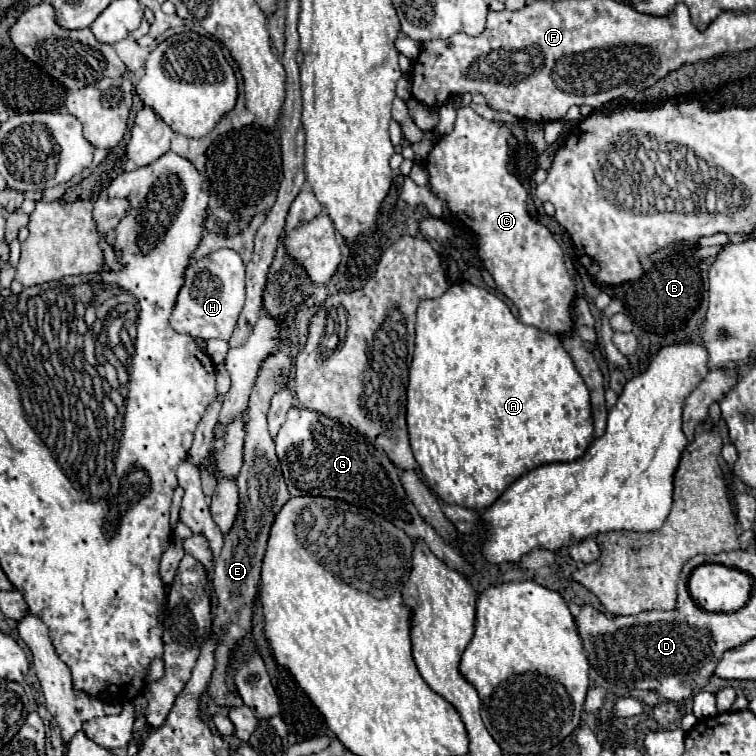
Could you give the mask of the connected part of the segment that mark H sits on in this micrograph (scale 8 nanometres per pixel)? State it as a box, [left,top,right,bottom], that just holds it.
[169,248,245,340]

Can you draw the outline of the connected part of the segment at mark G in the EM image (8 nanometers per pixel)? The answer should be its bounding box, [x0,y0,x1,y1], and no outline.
[275,408,471,574]

